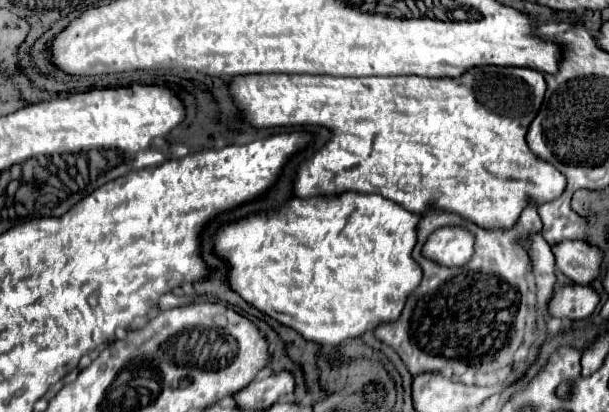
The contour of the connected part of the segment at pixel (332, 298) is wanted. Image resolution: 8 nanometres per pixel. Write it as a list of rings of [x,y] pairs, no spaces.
[[[343,192],[339,196],[291,198],[279,208],[247,214],[233,224],[221,226],[213,234],[213,252],[229,264],[227,284],[247,304],[297,330],[305,340],[337,346],[347,338],[359,338],[375,324],[397,320],[407,294],[421,280],[421,268],[411,258],[417,222],[419,216],[379,194]]]

